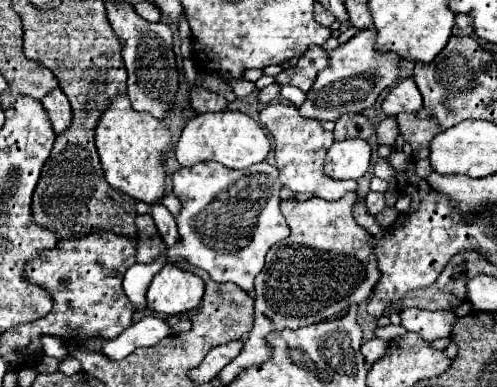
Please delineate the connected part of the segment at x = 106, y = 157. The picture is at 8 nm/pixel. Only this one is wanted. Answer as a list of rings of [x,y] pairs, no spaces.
[[[119,94],[111,100],[109,108],[97,122],[95,144],[101,156],[105,178],[115,190],[127,192],[131,198],[145,204],[155,204],[163,198],[167,176],[161,156],[169,150],[171,144],[171,132],[163,120],[145,112],[135,112],[127,94]]]

